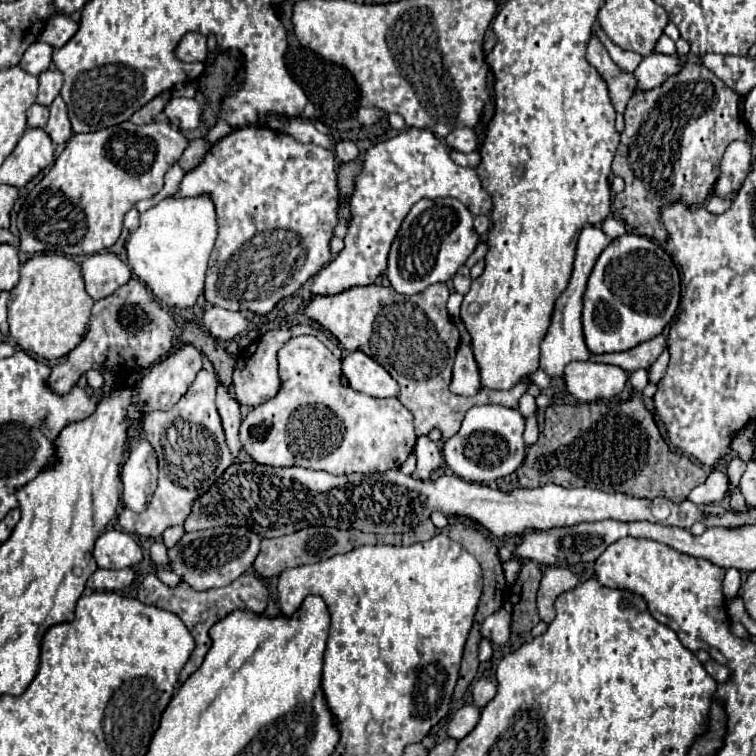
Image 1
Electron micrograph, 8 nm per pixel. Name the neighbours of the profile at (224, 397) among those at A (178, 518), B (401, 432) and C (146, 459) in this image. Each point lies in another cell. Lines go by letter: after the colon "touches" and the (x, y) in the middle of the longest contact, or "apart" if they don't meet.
A: touches (221, 424)
B: touches (239, 435)
C: apart

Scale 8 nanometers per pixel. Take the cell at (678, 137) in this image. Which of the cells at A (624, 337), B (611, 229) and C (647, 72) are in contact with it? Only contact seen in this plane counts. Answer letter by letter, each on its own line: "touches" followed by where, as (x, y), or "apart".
A: touches (645, 236)
B: touches (623, 222)
C: touches (664, 82)

